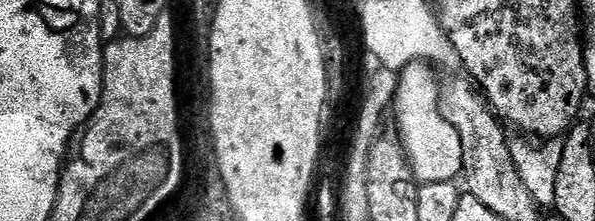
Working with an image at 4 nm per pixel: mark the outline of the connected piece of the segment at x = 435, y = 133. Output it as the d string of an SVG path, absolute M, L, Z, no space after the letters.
M414 62L400 72L397 95L391 106L391 119L397 122L397 131L401 134L400 146L409 156L409 164L413 170L413 176L418 184L434 183L435 181L456 180L461 175L461 162L463 161L463 149L459 145L459 133L448 121L441 116L441 88L442 80L437 80L438 72L428 62Z

